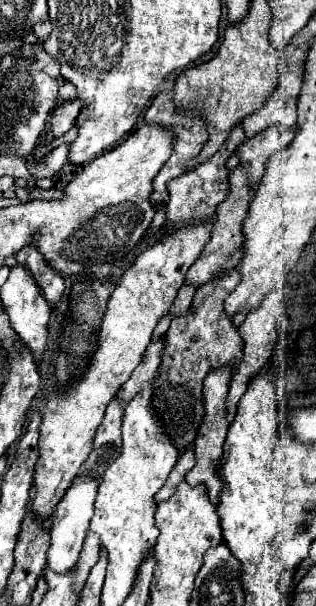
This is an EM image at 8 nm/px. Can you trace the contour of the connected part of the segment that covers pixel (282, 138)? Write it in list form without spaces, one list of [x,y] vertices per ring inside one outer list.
[[[276,124],[256,134],[254,138],[246,140],[244,144],[240,144],[238,148],[240,162],[248,164],[248,186],[250,188],[256,188],[260,184],[270,156],[288,148],[288,144],[292,142],[292,136],[294,136],[294,128],[286,130]]]

